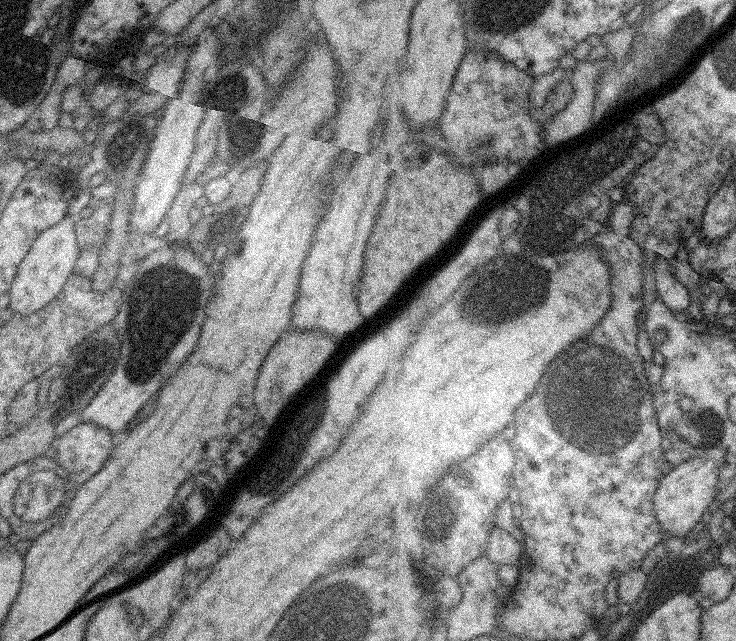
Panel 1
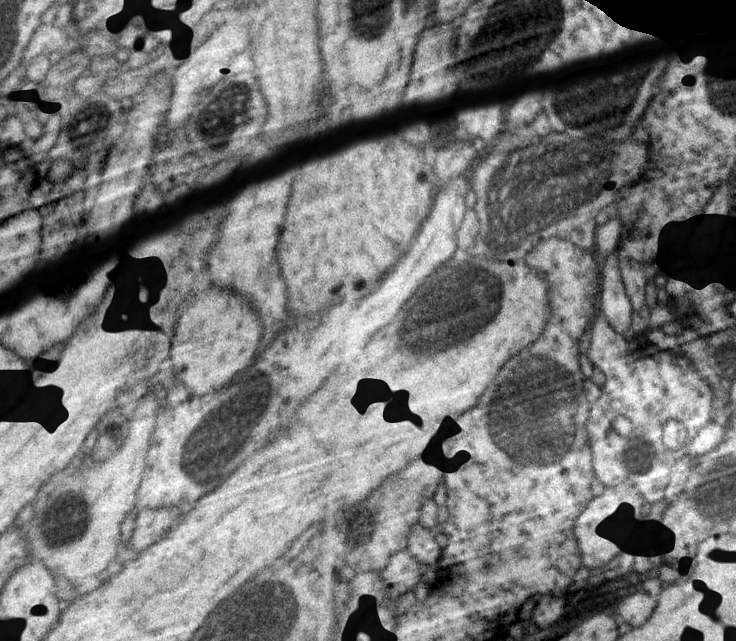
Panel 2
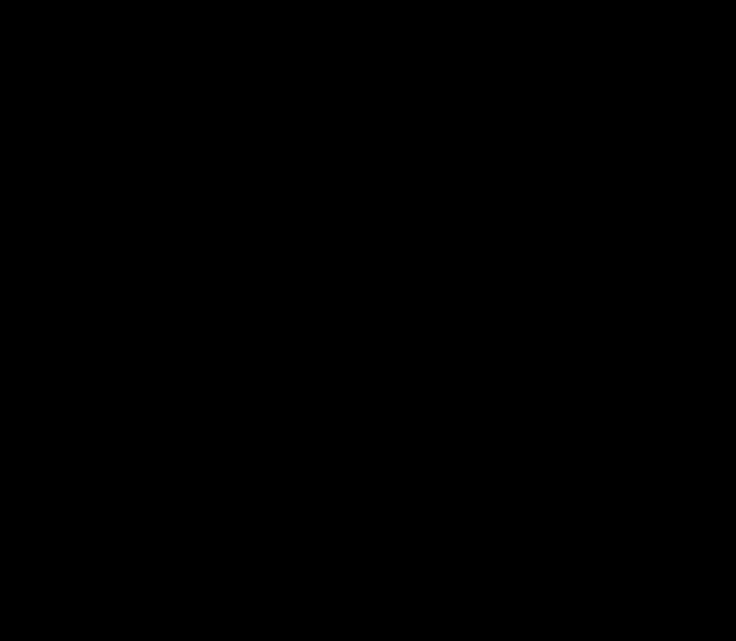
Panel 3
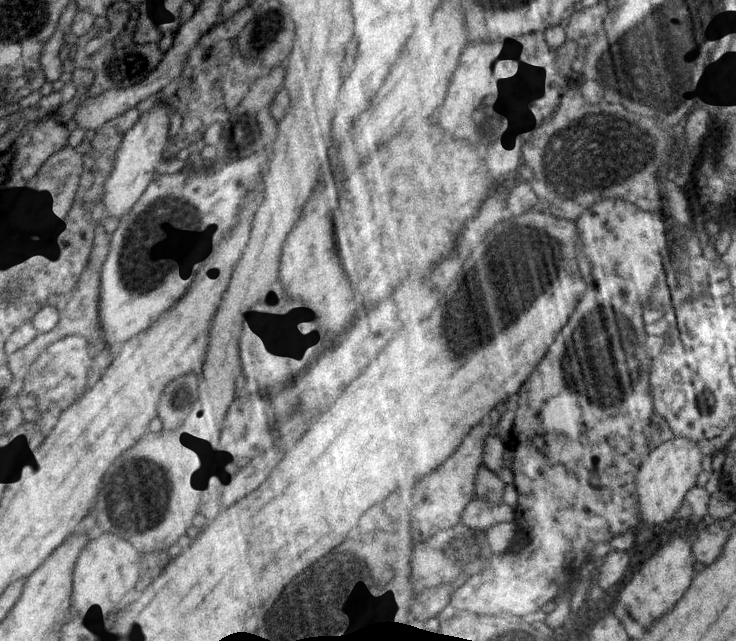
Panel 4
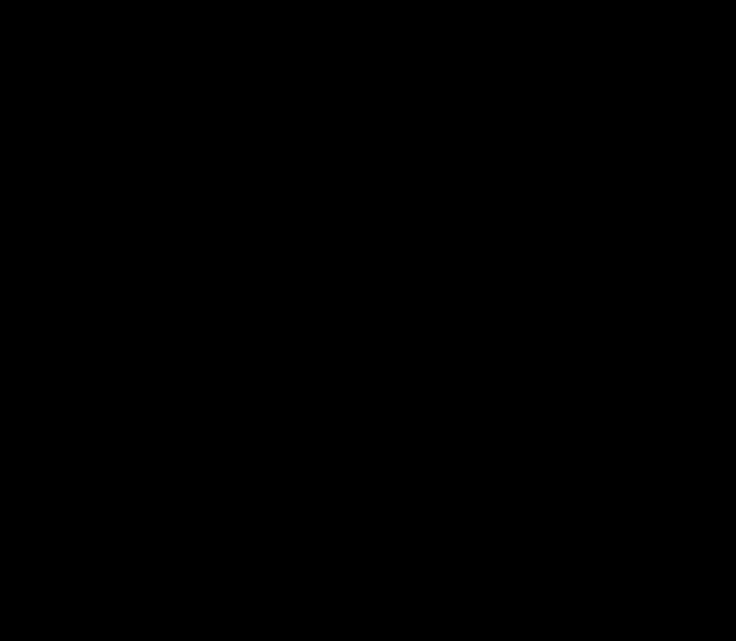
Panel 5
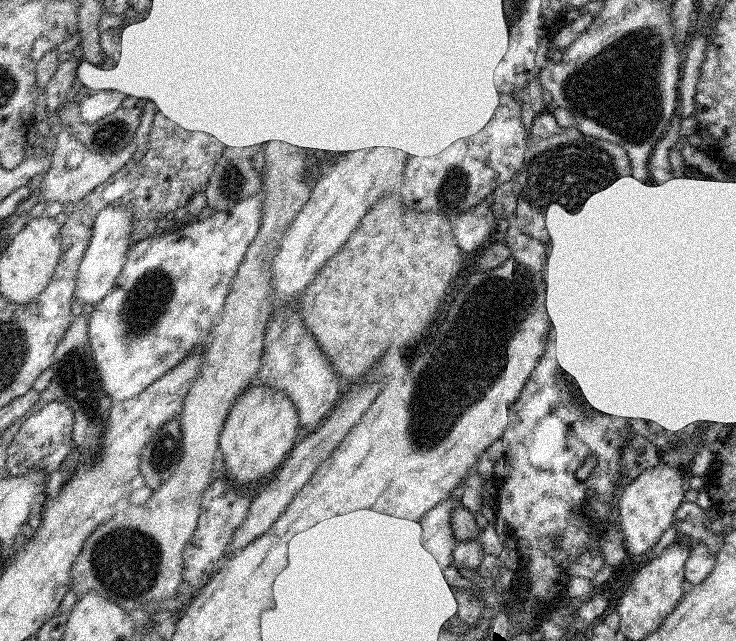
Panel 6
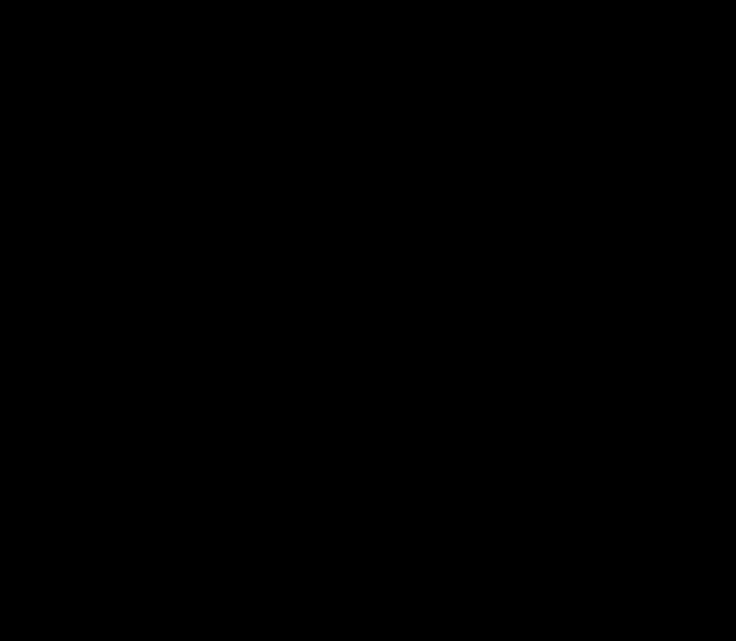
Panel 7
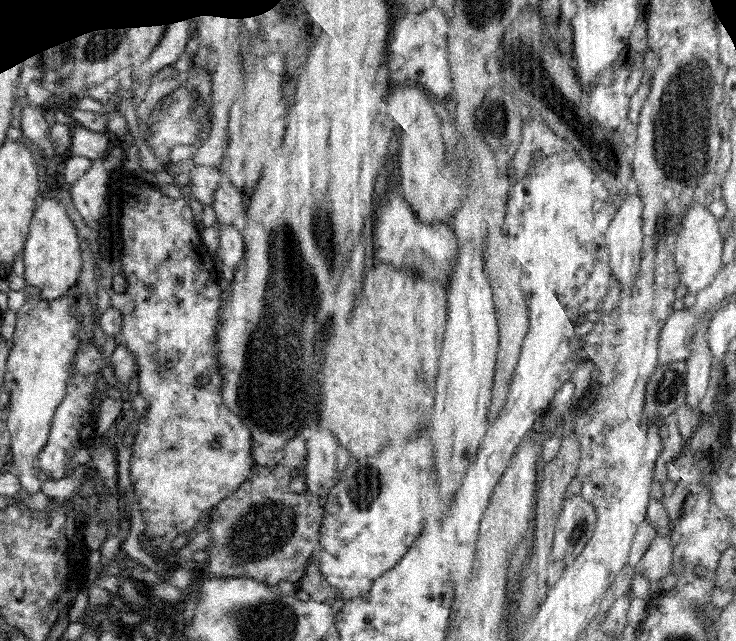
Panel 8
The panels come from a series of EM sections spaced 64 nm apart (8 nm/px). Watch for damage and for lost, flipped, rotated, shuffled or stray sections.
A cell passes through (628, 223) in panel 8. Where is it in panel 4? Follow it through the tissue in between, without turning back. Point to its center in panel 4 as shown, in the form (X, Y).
(141, 151)

